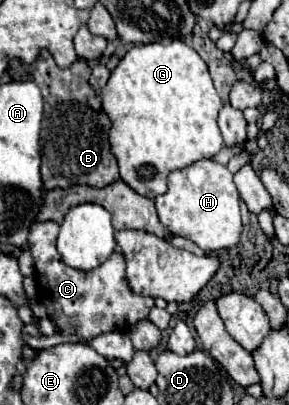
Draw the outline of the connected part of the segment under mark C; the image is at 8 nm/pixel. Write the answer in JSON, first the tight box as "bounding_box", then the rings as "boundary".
{"bounding_box":[29,221,155,343],"boundary":[[[53,221],[31,225],[29,233],[29,251],[35,259],[35,281],[39,287],[39,303],[45,305],[49,321],[55,325],[61,335],[77,335],[83,343],[89,343],[93,337],[111,331],[127,331],[137,321],[149,317],[151,307],[155,305],[151,297],[143,297],[131,291],[125,277],[125,257],[115,251],[103,265],[91,271],[79,271],[63,263],[55,243],[57,243],[59,225]]]}

